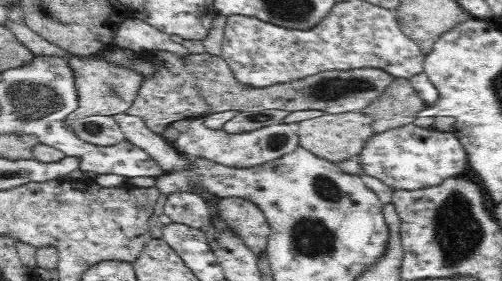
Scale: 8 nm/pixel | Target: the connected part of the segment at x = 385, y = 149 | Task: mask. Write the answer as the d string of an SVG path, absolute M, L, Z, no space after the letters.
M413 123L371 136L356 160L363 173L379 178L394 190L413 191L439 185L445 179L467 171L468 157L453 131L422 128Z

